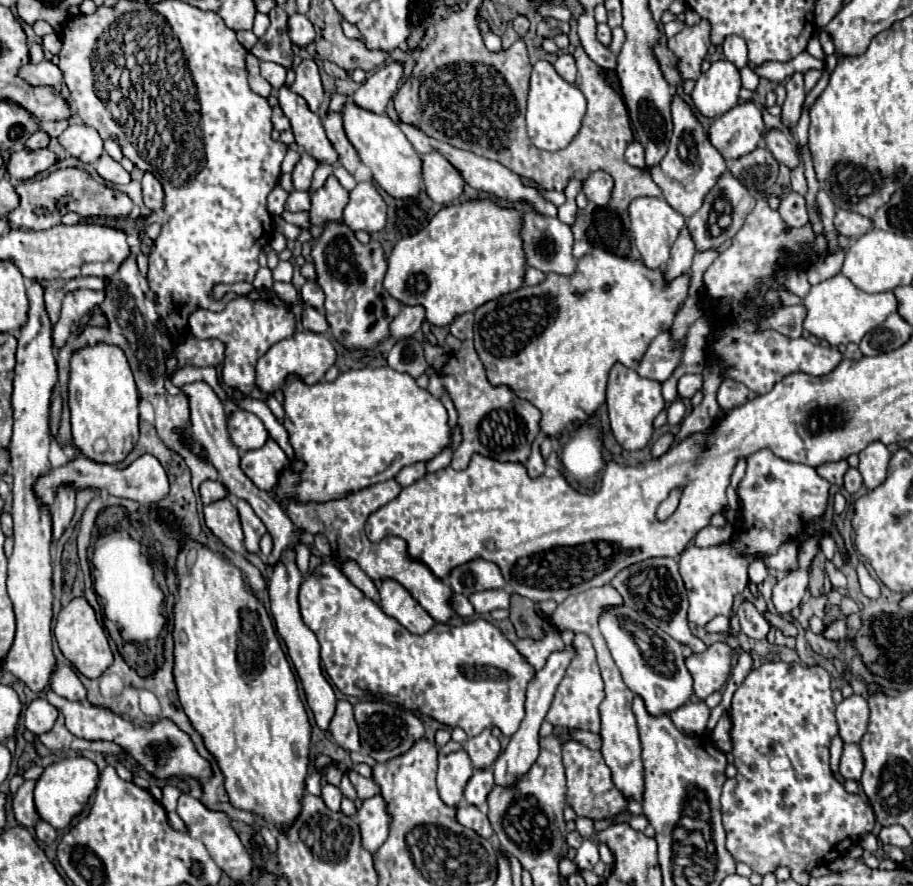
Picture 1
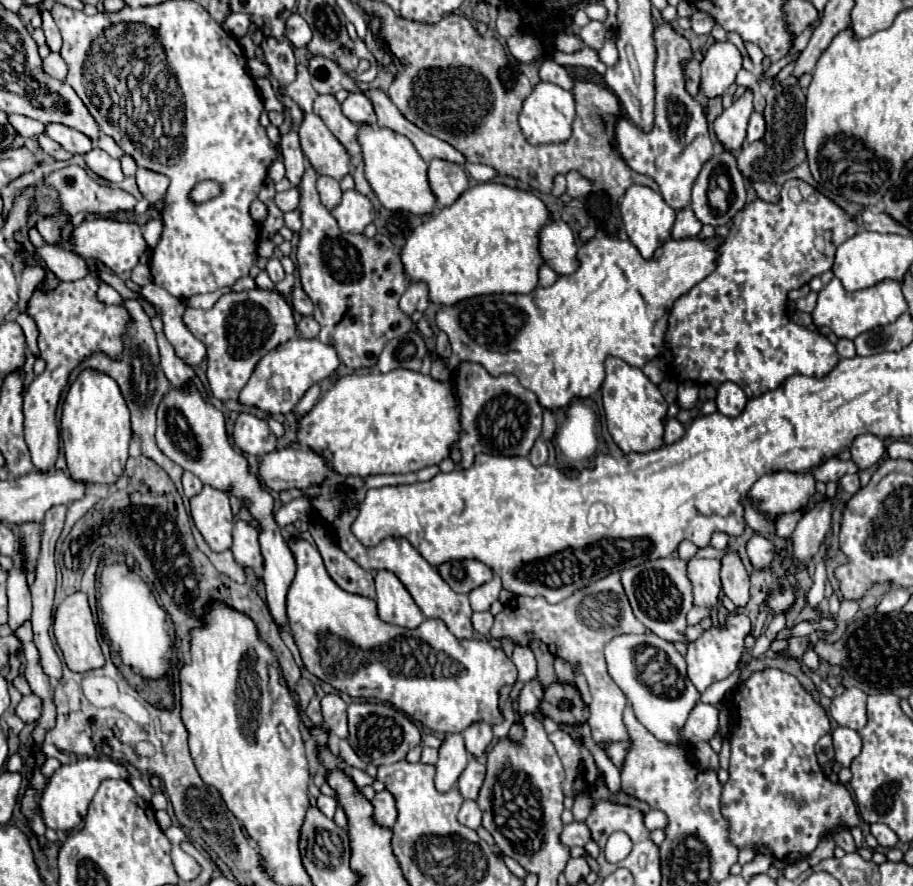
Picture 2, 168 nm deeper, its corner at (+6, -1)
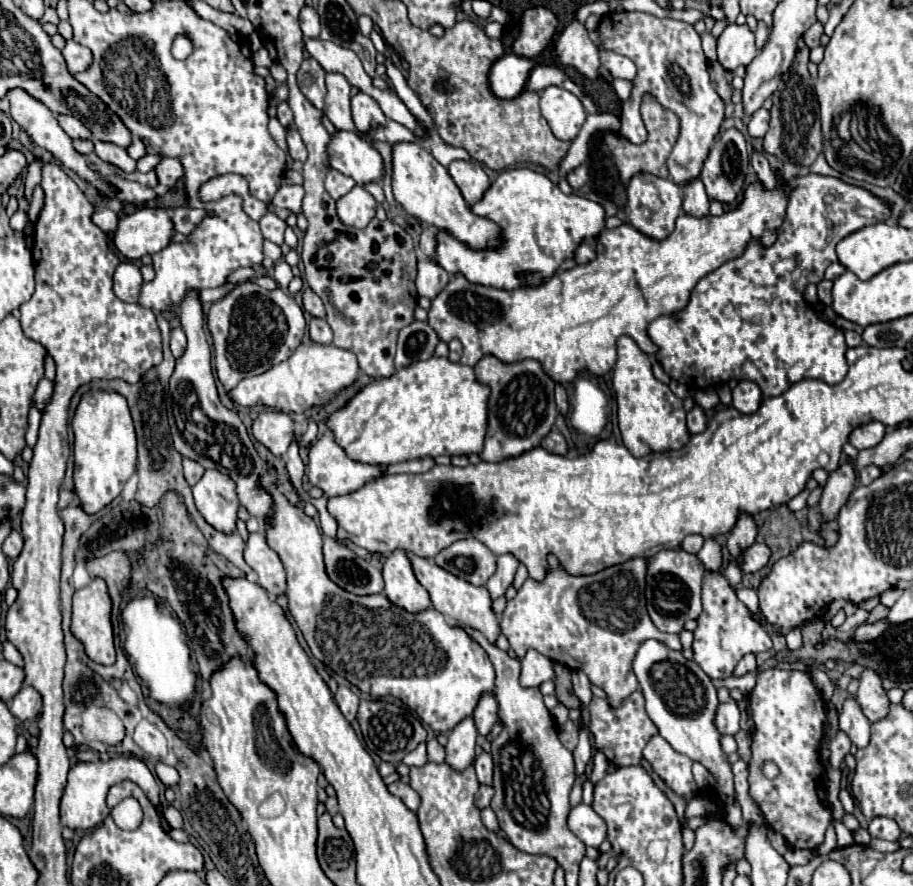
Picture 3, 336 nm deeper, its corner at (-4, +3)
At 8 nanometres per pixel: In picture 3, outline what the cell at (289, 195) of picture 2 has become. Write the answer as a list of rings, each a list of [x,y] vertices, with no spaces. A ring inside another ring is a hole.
[[[282,185],[278,189],[278,193],[272,199],[272,205],[276,205],[278,209],[288,209],[294,213],[300,213],[300,205],[302,205],[302,197],[304,197],[304,187],[302,185]]]

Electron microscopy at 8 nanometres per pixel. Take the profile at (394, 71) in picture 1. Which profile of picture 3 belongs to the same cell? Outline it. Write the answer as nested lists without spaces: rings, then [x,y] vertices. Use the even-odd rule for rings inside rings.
[[[358,93],[352,97],[352,119],[358,133],[368,133],[370,129],[382,127],[386,123],[382,109],[366,93]]]

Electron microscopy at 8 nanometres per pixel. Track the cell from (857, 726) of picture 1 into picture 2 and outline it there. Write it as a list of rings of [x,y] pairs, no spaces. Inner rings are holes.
[[[852,687],[830,703],[830,717],[840,727],[860,731],[866,725],[866,693]]]

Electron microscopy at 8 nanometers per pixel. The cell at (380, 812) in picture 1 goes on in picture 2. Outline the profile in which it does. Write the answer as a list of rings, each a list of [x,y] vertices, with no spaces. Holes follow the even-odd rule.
[[[380,791],[374,795],[374,799],[370,801],[374,807],[372,819],[376,825],[390,829],[396,823],[396,807],[394,807],[394,799],[388,791]]]

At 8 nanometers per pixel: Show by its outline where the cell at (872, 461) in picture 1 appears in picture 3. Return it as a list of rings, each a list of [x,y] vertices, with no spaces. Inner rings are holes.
[[[870,421],[870,423],[860,425],[858,429],[854,429],[854,433],[850,433],[850,443],[858,451],[862,451],[862,449],[878,445],[882,441],[884,433],[886,433],[886,427],[880,421]]]

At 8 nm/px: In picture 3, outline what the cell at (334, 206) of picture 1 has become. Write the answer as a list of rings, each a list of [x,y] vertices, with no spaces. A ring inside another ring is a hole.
[[[330,169],[328,177],[326,177],[326,191],[328,191],[328,195],[330,195],[332,199],[340,199],[340,197],[346,195],[354,185],[356,185],[356,183],[354,183],[350,177],[342,175],[342,173],[336,171],[336,169]]]

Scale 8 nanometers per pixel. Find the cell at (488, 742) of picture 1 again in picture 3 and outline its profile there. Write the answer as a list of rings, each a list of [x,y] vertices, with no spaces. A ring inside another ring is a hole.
[[[482,693],[472,717],[476,721],[476,729],[480,735],[488,735],[488,731],[492,729],[492,725],[496,723],[498,715],[498,703],[496,703],[496,697],[492,693]]]

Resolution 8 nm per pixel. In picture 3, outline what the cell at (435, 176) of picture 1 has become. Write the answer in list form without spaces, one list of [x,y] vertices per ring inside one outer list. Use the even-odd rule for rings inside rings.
[[[452,161],[448,173],[452,175],[454,183],[460,187],[468,205],[478,203],[484,197],[486,189],[490,187],[490,179],[486,171],[476,161]]]

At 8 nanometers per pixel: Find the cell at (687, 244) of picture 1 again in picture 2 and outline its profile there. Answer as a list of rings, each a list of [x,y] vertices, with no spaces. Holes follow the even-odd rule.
[[[686,207],[676,213],[676,221],[672,225],[672,239],[682,241],[682,239],[696,237],[700,233],[700,229],[702,229],[702,223],[694,217],[692,209]]]

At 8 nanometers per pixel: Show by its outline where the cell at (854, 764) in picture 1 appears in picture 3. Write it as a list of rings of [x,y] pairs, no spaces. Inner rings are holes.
[[[854,697],[844,701],[844,709],[840,713],[840,729],[846,731],[856,747],[866,747],[870,741],[870,721],[862,713],[858,701]]]

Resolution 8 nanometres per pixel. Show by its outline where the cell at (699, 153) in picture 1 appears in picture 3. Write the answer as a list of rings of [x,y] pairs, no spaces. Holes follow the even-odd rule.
[[[622,11],[608,13],[598,25],[600,49],[614,51],[634,61],[638,67],[638,75],[634,77],[632,95],[622,103],[620,115],[620,135],[630,143],[644,143],[647,130],[640,117],[640,97],[642,93],[652,93],[662,107],[674,111],[680,117],[682,131],[678,143],[668,157],[668,169],[674,183],[682,185],[700,175],[702,163],[708,157],[710,145],[714,143],[720,125],[724,121],[724,101],[712,89],[712,81],[708,75],[708,59],[700,47],[700,35],[692,25],[676,19],[660,19],[642,11]]]

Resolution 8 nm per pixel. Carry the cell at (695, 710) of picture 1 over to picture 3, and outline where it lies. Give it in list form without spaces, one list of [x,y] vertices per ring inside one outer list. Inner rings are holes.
[[[734,701],[720,703],[716,713],[716,727],[722,735],[736,735],[740,731],[740,711]]]

